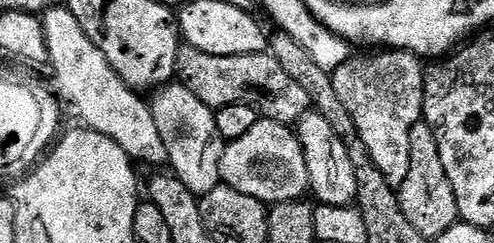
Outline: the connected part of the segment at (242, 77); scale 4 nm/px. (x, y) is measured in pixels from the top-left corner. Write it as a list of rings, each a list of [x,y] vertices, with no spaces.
[[[184,43],[178,51],[176,77],[179,84],[194,91],[194,95],[198,95],[198,99],[202,99],[202,103],[206,103],[214,111],[230,107],[234,103],[242,103],[246,107],[254,107],[254,111],[261,118],[291,126],[313,108],[312,100],[308,98],[306,91],[302,91],[302,87],[298,87],[298,83],[294,83],[294,79],[286,75],[286,71],[282,71],[278,59],[274,59],[268,51],[256,54],[212,55],[204,54],[197,47]]]

